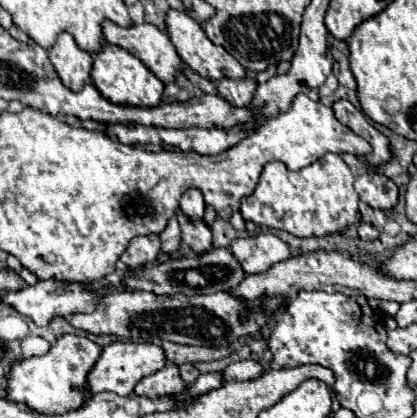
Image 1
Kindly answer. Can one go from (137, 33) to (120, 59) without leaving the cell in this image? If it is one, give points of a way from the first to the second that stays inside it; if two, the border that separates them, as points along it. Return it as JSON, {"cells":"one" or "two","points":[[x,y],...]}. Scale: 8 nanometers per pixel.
{"cells":"two","points":[[104,42],[120,46],[120,48],[124,48],[130,54],[140,58],[166,86]]}

